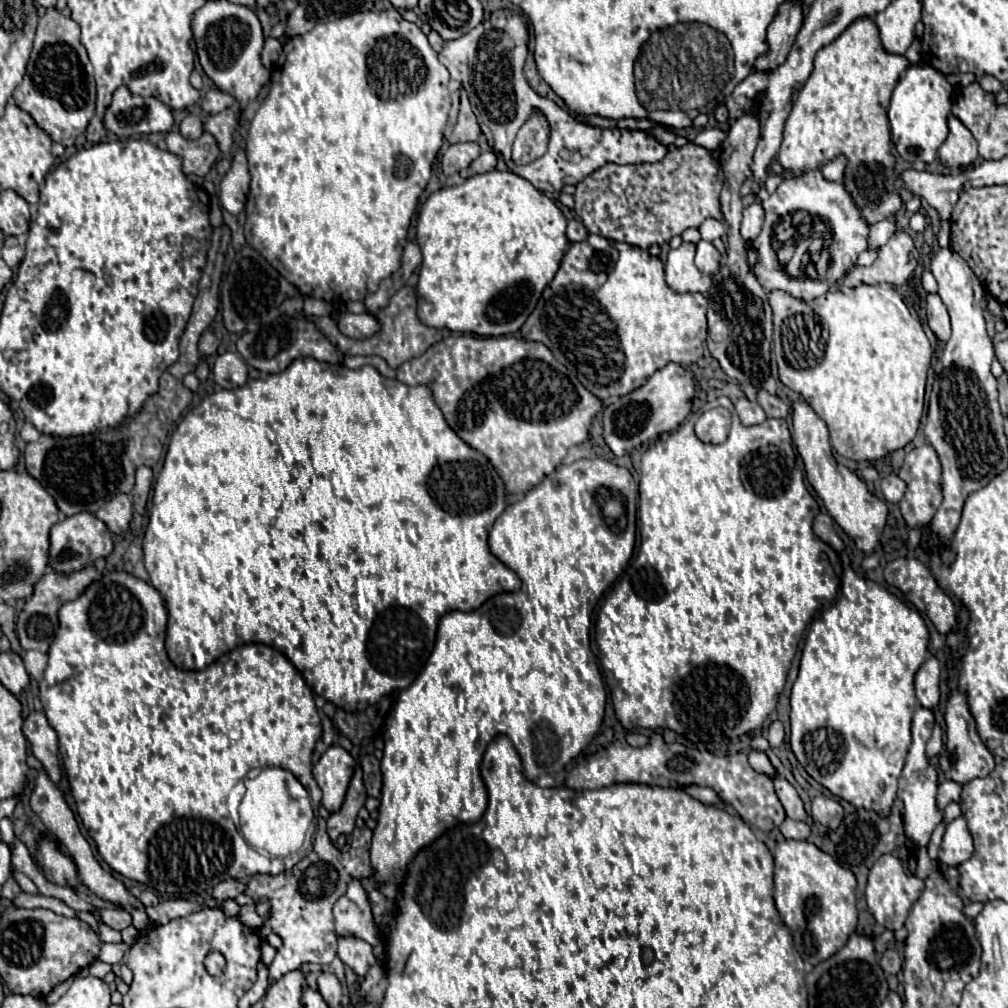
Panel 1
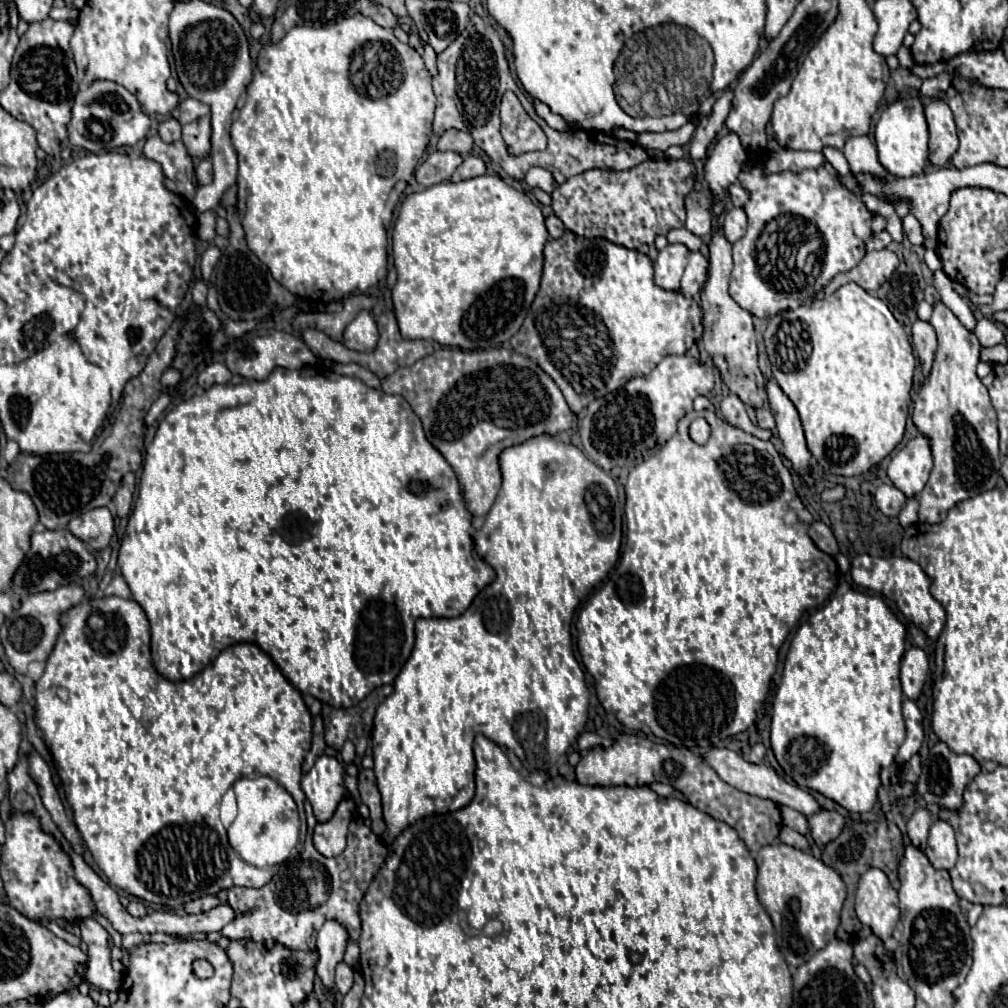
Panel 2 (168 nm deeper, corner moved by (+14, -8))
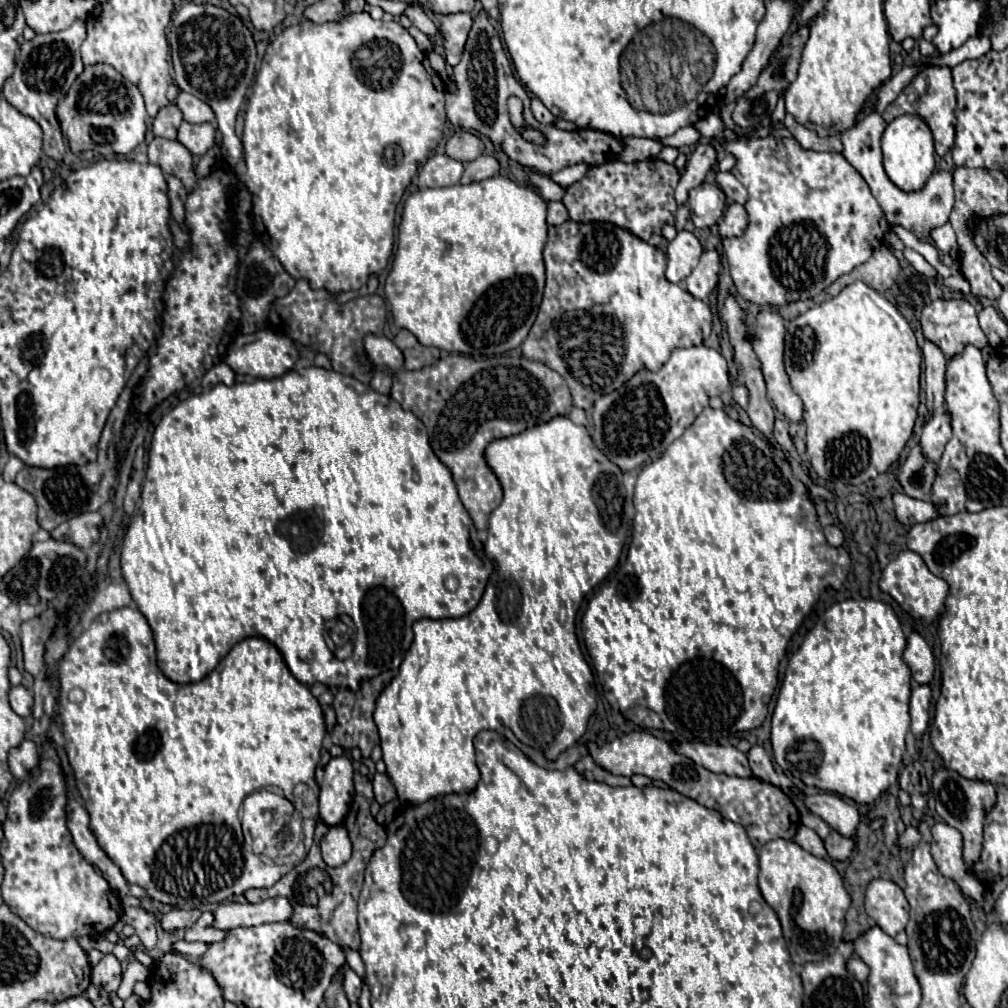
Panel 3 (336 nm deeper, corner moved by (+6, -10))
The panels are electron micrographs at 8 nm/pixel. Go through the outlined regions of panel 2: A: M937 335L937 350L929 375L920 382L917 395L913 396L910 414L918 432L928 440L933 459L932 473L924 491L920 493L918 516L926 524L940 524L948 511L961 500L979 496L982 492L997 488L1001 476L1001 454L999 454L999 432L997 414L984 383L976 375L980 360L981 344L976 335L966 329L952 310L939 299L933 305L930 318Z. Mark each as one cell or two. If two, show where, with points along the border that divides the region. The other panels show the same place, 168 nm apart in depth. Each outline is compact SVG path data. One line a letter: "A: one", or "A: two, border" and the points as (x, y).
A: one

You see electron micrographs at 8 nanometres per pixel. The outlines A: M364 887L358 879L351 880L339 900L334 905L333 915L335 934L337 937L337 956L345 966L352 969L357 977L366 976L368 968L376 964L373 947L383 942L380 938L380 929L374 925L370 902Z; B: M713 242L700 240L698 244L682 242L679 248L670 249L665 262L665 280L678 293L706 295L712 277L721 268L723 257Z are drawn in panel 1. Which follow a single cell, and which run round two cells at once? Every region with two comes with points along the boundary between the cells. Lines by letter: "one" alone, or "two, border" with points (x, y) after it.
A: two, border (337, 937), (358, 936), (373, 946)
B: two, border (697, 244), (694, 253), (694, 263), (699, 269), (710, 275)

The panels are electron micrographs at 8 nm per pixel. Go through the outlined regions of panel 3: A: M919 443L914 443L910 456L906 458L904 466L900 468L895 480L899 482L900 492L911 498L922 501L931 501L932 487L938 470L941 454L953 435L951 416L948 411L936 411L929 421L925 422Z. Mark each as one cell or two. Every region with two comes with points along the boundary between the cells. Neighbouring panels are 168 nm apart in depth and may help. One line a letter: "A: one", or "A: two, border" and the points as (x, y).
A: two, border (919, 442), (923, 453), (937, 463)

